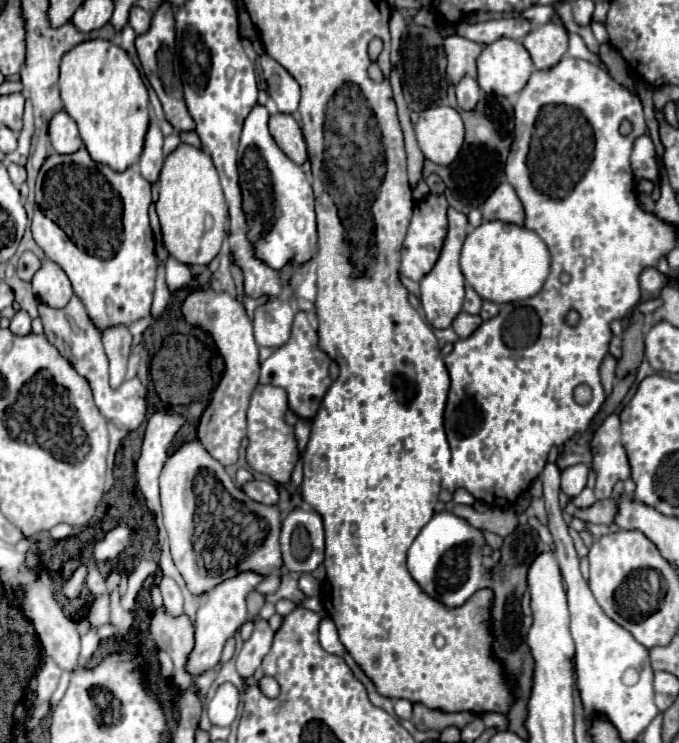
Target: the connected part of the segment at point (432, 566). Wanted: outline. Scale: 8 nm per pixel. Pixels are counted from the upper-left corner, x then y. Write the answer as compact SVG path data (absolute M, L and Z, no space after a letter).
M441 511L433 515L409 547L407 569L427 595L439 599L447 607L459 607L475 591L490 586L489 576L483 571L483 547L485 537L479 529L451 511Z

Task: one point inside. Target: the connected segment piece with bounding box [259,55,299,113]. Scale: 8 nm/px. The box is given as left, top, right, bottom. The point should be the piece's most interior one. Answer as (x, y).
(284, 90)

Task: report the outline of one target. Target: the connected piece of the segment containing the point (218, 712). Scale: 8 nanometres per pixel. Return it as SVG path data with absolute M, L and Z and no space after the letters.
M225 683L217 689L215 697L209 701L207 711L209 711L209 719L213 725L219 727L229 727L237 715L237 707L239 707L239 691L231 685Z

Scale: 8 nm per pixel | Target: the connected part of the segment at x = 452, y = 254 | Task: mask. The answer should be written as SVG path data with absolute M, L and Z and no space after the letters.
M449 207L447 217L449 217L449 233L445 239L441 257L437 259L431 273L427 273L421 279L421 297L419 297L425 319L435 329L451 327L453 319L459 315L459 311L463 307L463 297L465 297L465 279L463 279L463 273L459 269L459 253L461 253L461 245L467 237L467 217L459 211L455 211L453 207Z

